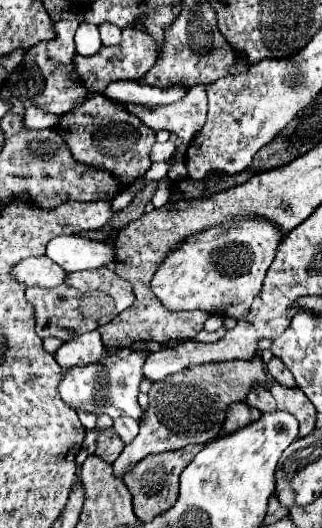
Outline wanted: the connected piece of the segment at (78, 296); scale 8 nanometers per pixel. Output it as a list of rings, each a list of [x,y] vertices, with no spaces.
[[[104,266],[94,270],[68,272],[64,284],[56,288],[28,288],[26,300],[34,306],[36,334],[40,338],[54,336],[66,342],[84,332],[92,332],[108,324],[112,318],[116,318],[120,312],[132,306],[134,292],[126,280],[118,278],[112,270]]]

